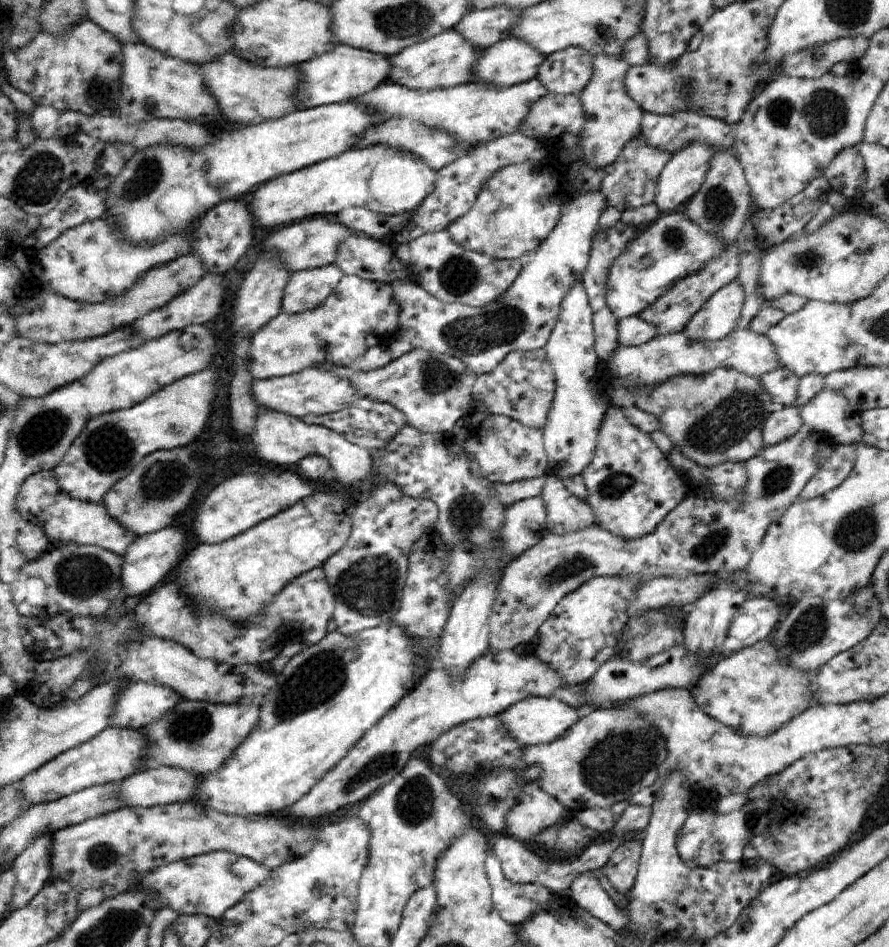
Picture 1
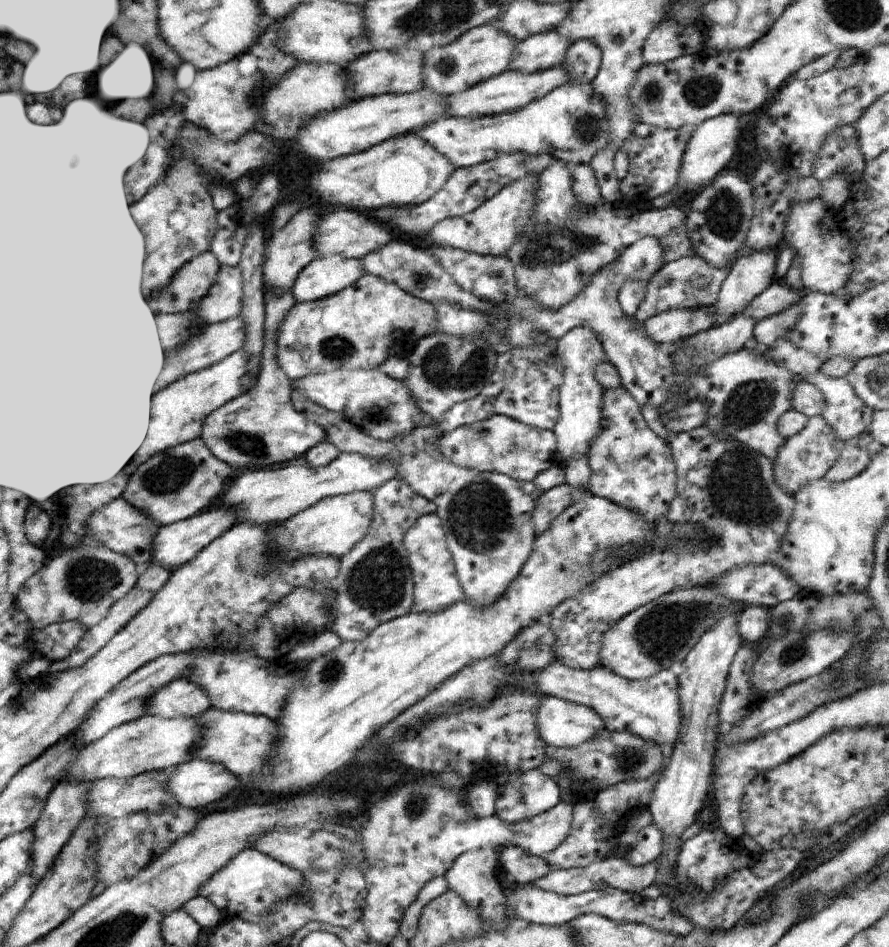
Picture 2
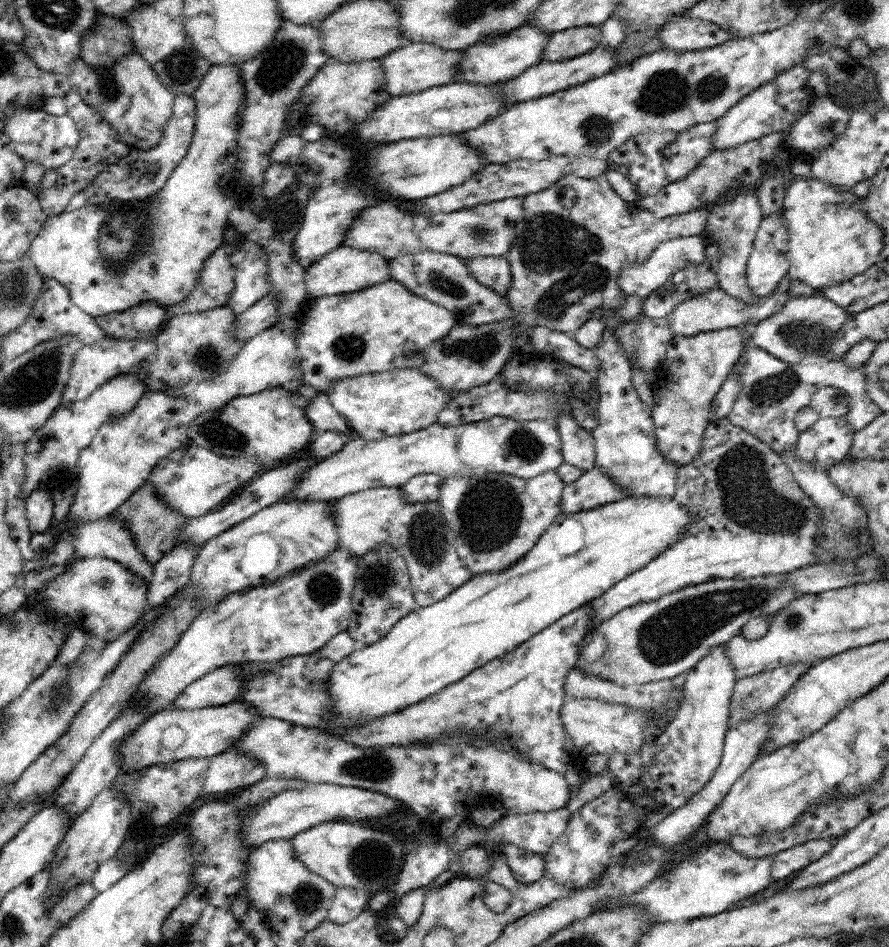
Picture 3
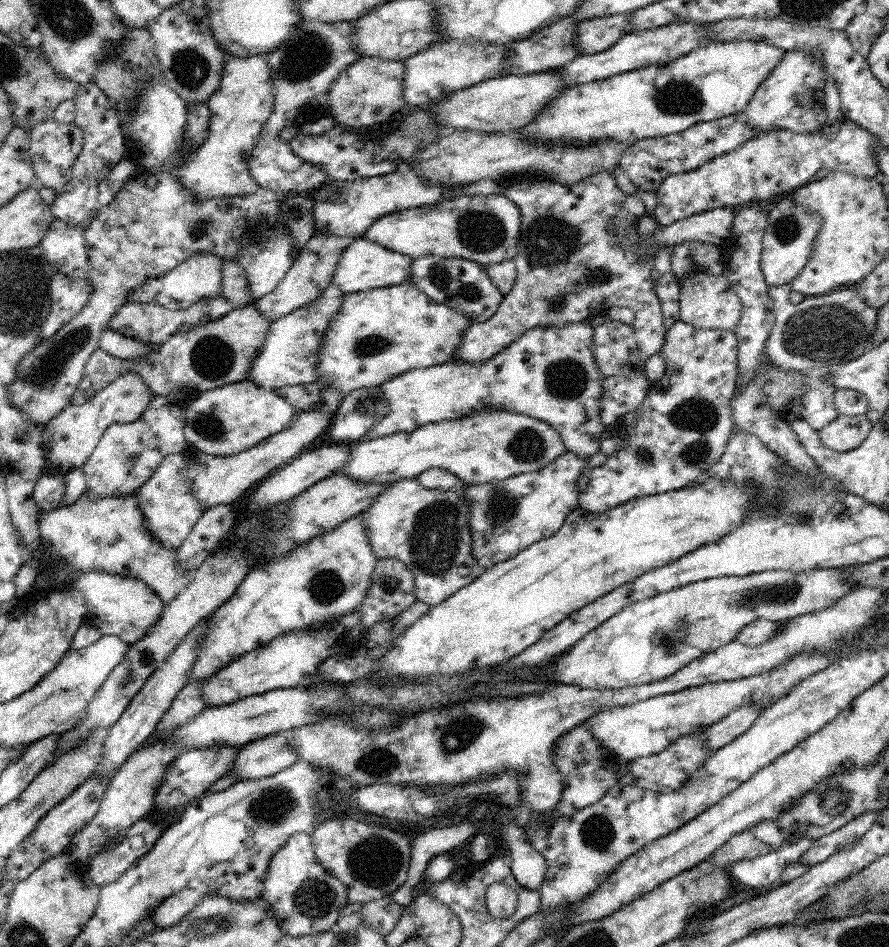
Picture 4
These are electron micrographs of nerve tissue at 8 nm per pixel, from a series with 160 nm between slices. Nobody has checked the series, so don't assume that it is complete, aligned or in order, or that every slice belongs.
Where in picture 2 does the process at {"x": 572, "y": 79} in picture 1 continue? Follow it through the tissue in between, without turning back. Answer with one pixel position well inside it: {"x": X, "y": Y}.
{"x": 582, "y": 60}

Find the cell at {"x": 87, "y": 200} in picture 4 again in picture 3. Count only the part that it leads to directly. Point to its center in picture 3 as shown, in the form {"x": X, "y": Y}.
{"x": 100, "y": 144}

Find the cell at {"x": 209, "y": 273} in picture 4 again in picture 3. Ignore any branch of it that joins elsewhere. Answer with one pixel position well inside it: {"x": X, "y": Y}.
{"x": 188, "y": 218}

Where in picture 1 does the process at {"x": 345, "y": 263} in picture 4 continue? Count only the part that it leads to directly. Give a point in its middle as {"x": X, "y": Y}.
{"x": 307, "y": 290}

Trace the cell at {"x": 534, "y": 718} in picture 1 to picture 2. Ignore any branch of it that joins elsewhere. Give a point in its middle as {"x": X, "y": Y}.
{"x": 563, "y": 724}

